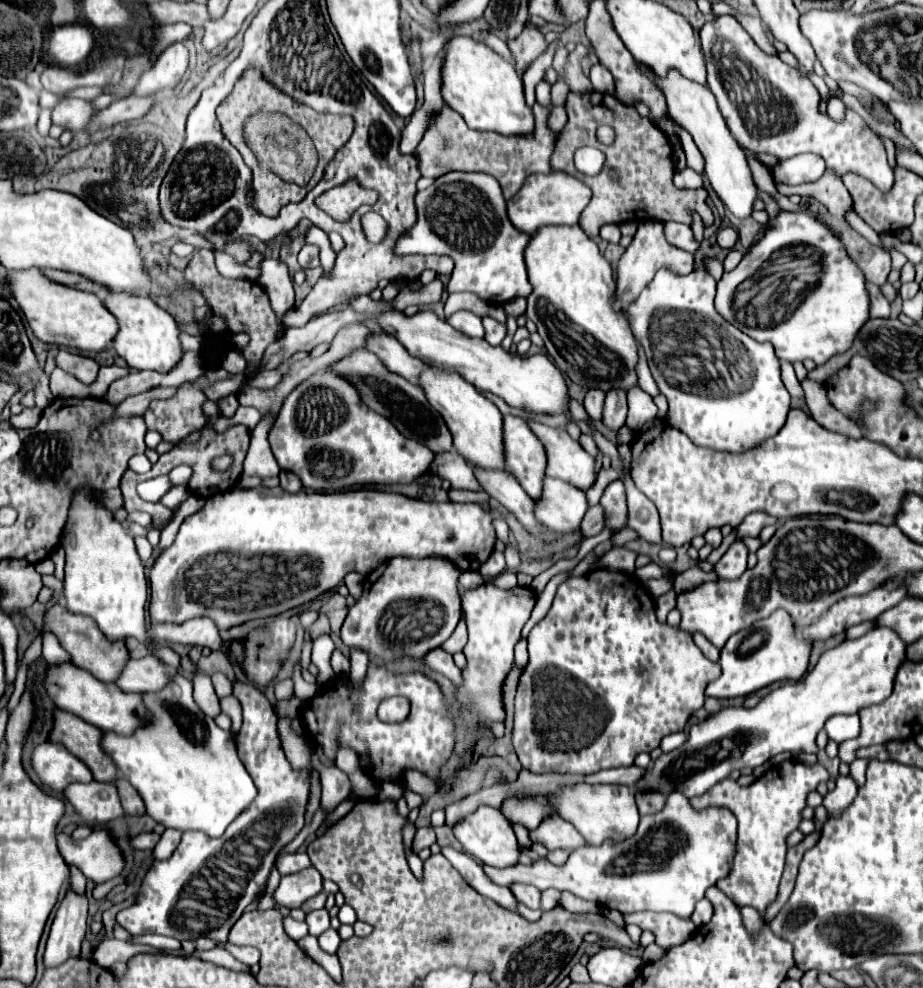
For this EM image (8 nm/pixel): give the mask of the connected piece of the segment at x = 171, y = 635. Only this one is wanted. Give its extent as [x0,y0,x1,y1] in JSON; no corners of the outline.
[150,618,220,651]

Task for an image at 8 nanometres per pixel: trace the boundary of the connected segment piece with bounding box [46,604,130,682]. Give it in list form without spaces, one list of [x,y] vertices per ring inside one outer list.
[[[60,604],[46,612],[46,622],[48,622],[52,634],[56,634],[60,644],[64,644],[64,648],[70,652],[74,666],[90,672],[92,676],[96,676],[102,682],[116,682],[120,678],[122,670],[126,668],[126,664],[130,660],[130,652],[128,652],[124,642],[120,642],[120,640],[118,642],[106,640],[104,634],[96,628],[92,618],[70,614]]]

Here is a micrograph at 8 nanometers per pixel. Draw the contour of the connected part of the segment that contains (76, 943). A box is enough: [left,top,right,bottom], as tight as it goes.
[44,890,88,968]

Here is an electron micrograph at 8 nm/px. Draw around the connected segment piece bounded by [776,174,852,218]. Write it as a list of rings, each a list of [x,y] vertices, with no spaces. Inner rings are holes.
[[[824,174],[820,180],[810,182],[810,184],[800,184],[800,186],[776,184],[776,188],[784,196],[798,194],[804,198],[814,198],[814,200],[822,202],[828,208],[828,212],[836,218],[842,218],[844,212],[850,210],[850,206],[852,206],[852,198],[850,198],[846,186],[830,174]]]

